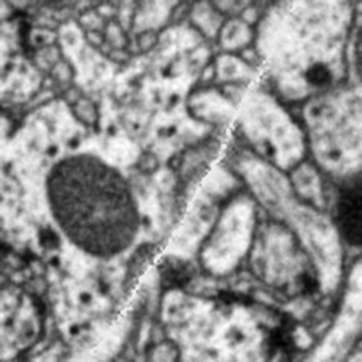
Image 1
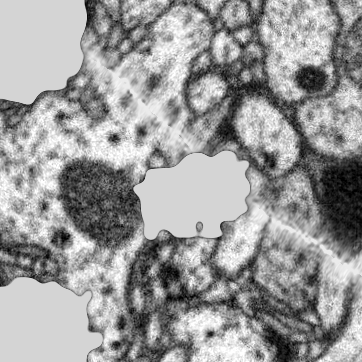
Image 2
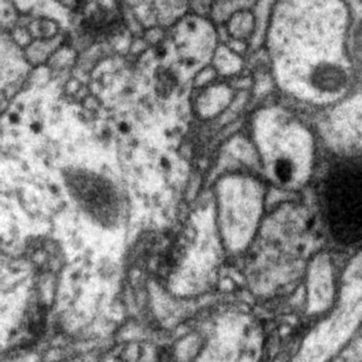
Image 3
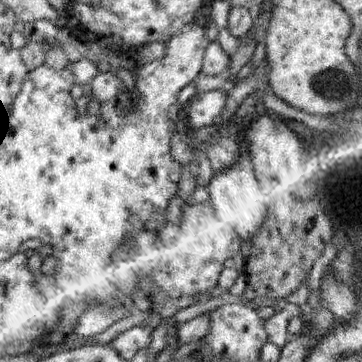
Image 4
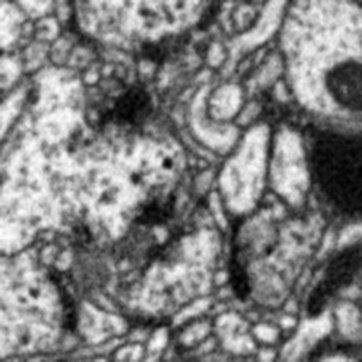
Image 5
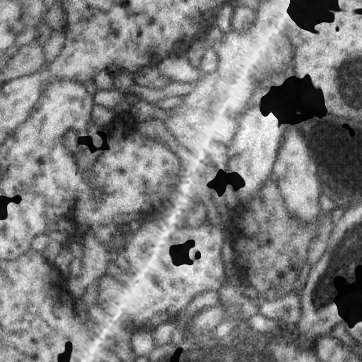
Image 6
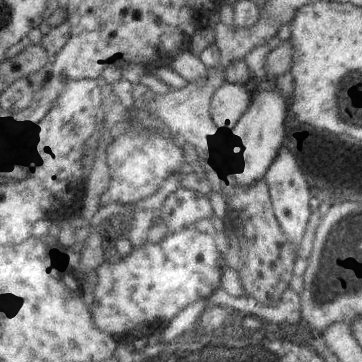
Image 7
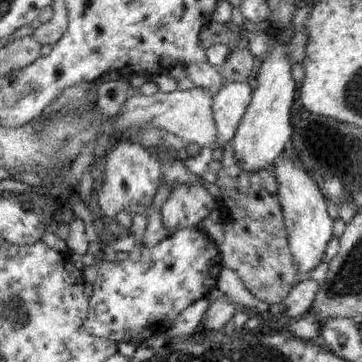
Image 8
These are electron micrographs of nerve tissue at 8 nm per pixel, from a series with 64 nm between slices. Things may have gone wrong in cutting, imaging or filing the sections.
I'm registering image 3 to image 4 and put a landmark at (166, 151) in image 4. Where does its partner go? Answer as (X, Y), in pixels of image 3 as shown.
(177, 146)

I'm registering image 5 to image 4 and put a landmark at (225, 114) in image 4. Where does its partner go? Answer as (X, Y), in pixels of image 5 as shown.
(237, 110)

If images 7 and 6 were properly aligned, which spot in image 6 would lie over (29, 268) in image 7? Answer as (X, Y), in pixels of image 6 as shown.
(30, 278)

